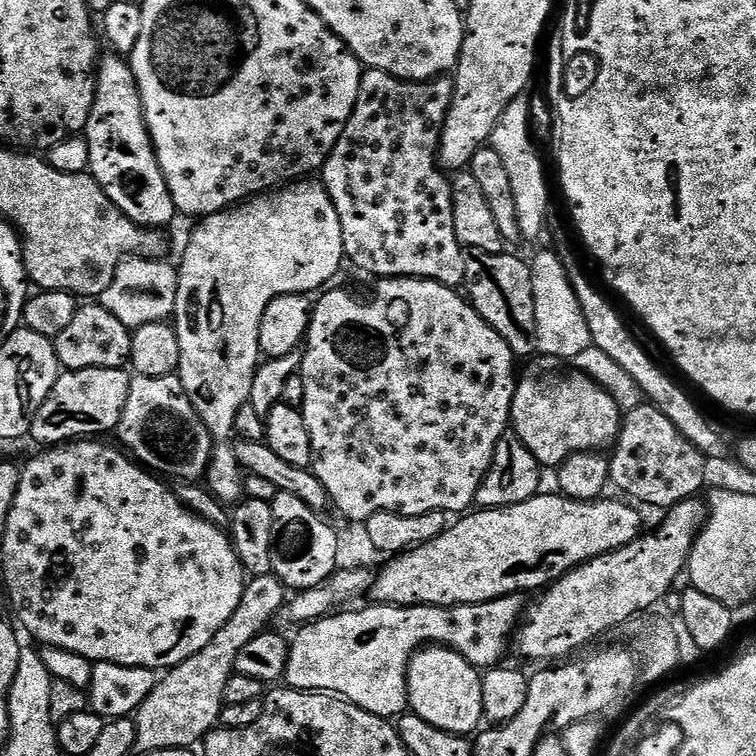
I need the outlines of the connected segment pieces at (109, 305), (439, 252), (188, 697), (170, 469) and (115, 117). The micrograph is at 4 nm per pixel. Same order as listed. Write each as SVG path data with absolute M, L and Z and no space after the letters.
M133 256L121 262L110 286L98 297L98 302L122 326L135 330L142 326L150 326L150 322L168 322L173 319L176 310L176 287L179 271L168 265L167 259L145 260L143 256Z
M369 68L360 77L360 93L358 102L352 111L350 122L342 130L342 138L334 146L322 169L322 183L334 202L334 210L338 210L338 222L342 222L342 242L347 263L361 268L368 276L375 278L407 278L410 280L433 280L445 284L447 288L459 289L464 283L465 249L460 243L458 234L454 230L454 202L452 201L451 179L442 171L438 157L440 154L440 139L442 126L446 122L446 114L450 110L452 101L453 81L448 78L437 78L417 82L414 80L399 80L396 76L386 74L377 68Z
M254 576L245 583L242 602L238 602L238 610L230 614L230 622L226 622L226 626L222 626L222 630L218 630L218 634L214 634L212 641L202 646L198 654L186 658L186 662L177 668L167 669L157 679L150 698L146 698L135 712L137 753L159 754L162 750L175 748L191 750L219 725L220 712L225 705L226 682L230 682L236 671L238 653L246 642L265 631L272 619L275 621L279 617L285 603L286 589L277 576Z
M173 374L162 378L136 376L133 379L130 386L130 394L126 398L126 410L120 419L119 436L121 440L119 443L143 467L157 477L167 478L169 481L176 480L175 482L183 482L185 484L194 484L203 481L207 477L208 467L212 461L214 441L206 430L202 418L194 410L190 398L184 395L184 387L179 375Z
M115 54L101 55L96 73L96 97L88 125L82 133L88 142L88 172L102 186L104 193L110 198L126 218L130 218L141 228L167 229L167 224L178 216L174 206L174 198L168 189L166 178L162 174L162 166L156 157L152 139L148 133L148 124L144 121L144 107L136 79L132 73L131 63L125 57Z

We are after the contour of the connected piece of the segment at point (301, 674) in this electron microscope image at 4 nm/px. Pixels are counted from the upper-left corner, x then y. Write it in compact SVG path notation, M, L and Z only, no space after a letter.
M517 594L503 596L481 604L456 604L453 608L432 608L428 604L401 606L398 604L373 603L372 608L360 608L357 612L337 611L321 620L313 620L291 637L288 645L288 661L284 671L287 687L303 692L327 692L356 704L370 714L391 721L409 711L408 667L415 652L425 646L439 646L454 650L466 662L487 670L501 663L504 651L510 648L514 633L526 611L525 597Z

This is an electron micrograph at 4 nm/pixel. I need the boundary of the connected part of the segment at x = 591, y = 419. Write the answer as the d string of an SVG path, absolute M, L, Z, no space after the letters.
M540 356L529 364L532 365L525 372L523 369L519 373L516 382L510 428L524 443L526 450L530 450L530 454L534 454L534 458L541 466L552 470L563 464L566 458L579 452L600 452L611 449L615 445L616 439L620 437L622 413L614 402L614 398L610 398L610 394L606 394L606 390L602 390L602 386L598 386L593 380L586 378L586 374L573 368L571 363L553 356Z

